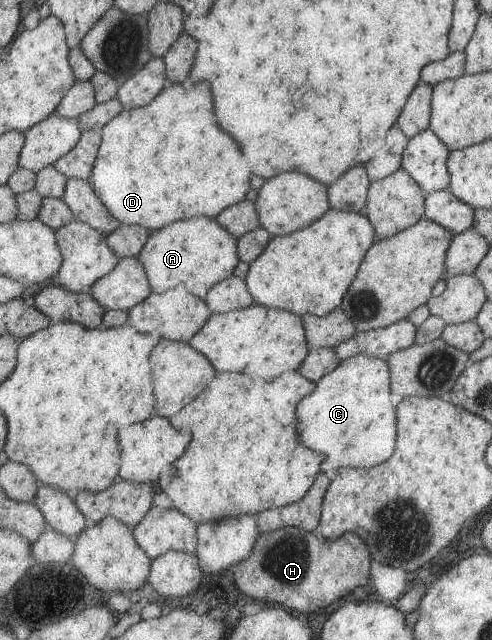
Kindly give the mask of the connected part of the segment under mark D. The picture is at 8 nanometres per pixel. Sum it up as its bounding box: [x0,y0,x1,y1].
[88,78,251,232]

